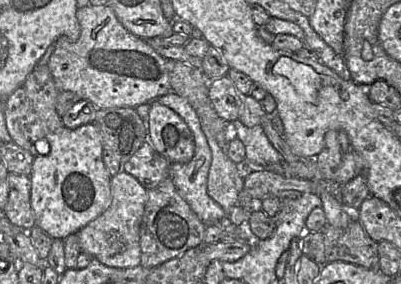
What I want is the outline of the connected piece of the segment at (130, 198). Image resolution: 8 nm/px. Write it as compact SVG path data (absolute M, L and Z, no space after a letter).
M120 170L111 176L111 195L109 208L77 232L81 250L109 267L136 267L140 265L139 229L147 190L135 177Z

